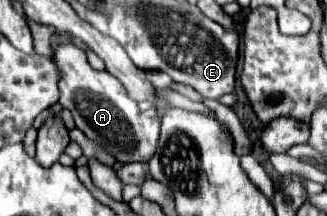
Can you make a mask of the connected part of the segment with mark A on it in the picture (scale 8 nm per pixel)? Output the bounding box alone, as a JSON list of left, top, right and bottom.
[52,33,160,161]

